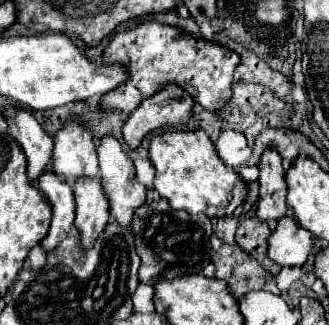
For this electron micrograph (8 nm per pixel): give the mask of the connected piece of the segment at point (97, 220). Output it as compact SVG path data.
M81 176L73 184L75 204L77 204L77 216L75 226L81 232L81 242L85 248L91 248L95 238L103 232L105 224L109 222L109 200L103 192L101 178L89 178Z

